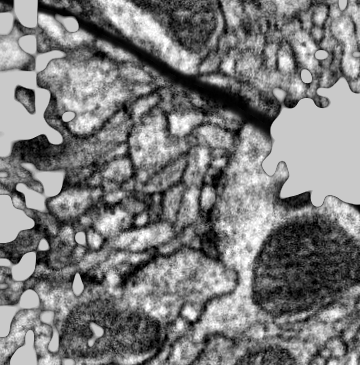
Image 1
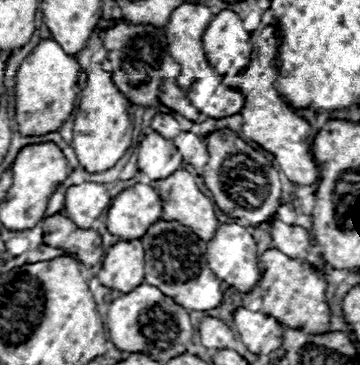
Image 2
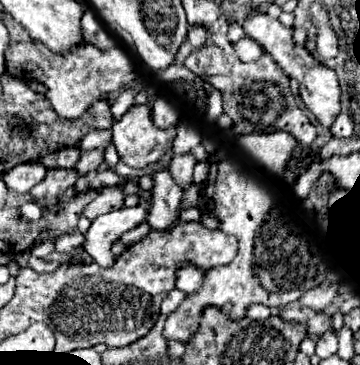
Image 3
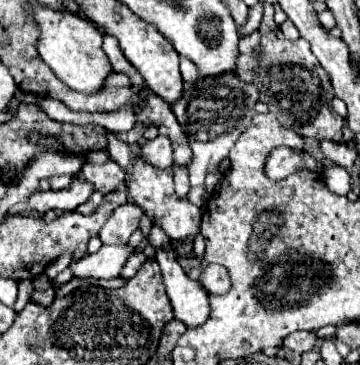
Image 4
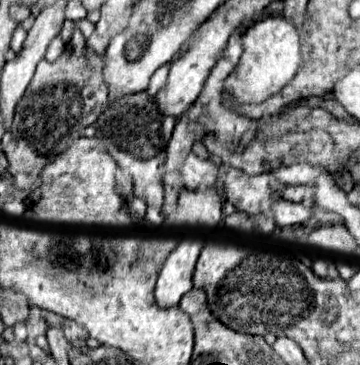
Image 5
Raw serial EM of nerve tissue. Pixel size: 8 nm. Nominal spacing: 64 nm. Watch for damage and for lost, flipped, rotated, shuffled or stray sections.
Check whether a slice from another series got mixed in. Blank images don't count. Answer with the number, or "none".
2

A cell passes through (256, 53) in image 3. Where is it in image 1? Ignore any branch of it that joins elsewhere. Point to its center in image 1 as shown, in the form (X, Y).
(286, 64)

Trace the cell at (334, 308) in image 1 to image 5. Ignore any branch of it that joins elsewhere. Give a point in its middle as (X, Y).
(72, 330)

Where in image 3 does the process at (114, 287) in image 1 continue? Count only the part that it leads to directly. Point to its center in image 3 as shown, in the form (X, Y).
(106, 230)

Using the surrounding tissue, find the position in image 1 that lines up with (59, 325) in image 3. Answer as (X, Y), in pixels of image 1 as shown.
(68, 343)

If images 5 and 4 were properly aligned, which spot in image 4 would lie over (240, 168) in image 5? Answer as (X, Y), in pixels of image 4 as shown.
(110, 154)

